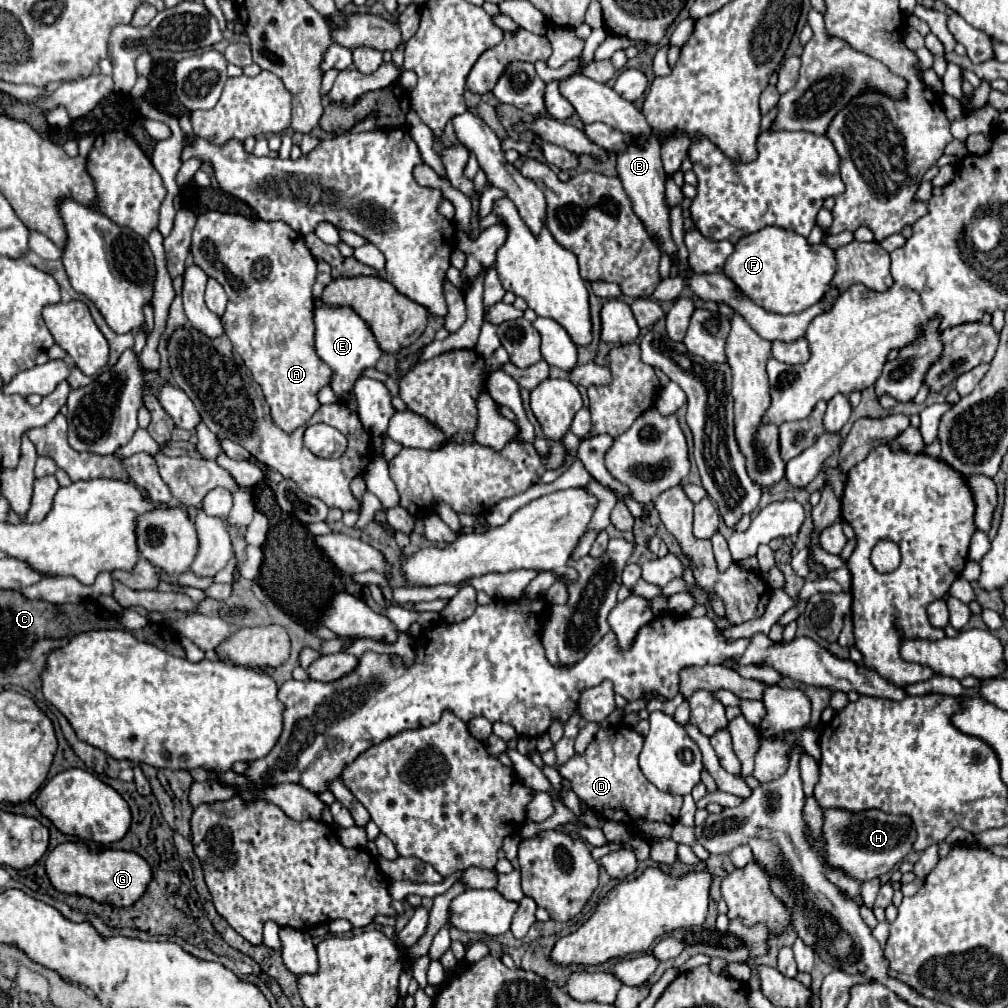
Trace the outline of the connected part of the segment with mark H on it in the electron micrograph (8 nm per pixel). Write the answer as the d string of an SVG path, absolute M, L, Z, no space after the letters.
M824 809L824 839L826 859L832 867L842 869L858 881L868 881L884 875L896 863L900 863L916 839L916 829L910 817L888 815L884 811L860 811L850 813L842 809Z

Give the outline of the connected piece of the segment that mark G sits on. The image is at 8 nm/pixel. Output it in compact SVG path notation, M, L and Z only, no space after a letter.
M66 841L54 847L46 857L46 873L50 883L60 893L84 895L98 903L110 903L116 907L128 907L136 903L152 879L150 865L140 855L116 849L94 851L82 841Z

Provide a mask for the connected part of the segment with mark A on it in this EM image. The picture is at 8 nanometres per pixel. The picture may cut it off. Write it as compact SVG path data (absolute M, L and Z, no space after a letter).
M208 211L198 217L194 227L192 255L194 263L200 265L208 277L216 279L228 295L228 307L222 315L224 333L232 341L244 365L250 369L254 381L262 387L272 411L272 421L286 433L306 425L306 421L320 409L318 391L328 385L328 379L332 379L332 369L316 355L314 347L312 287L316 281L316 259L312 259L304 237L280 221L262 221L234 213Z

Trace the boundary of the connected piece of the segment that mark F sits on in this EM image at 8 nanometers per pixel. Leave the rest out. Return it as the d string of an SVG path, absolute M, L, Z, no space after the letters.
M764 227L734 245L734 253L726 261L724 273L762 309L788 315L806 311L826 295L836 273L836 257L826 243L810 245L806 237L796 235L794 231Z

